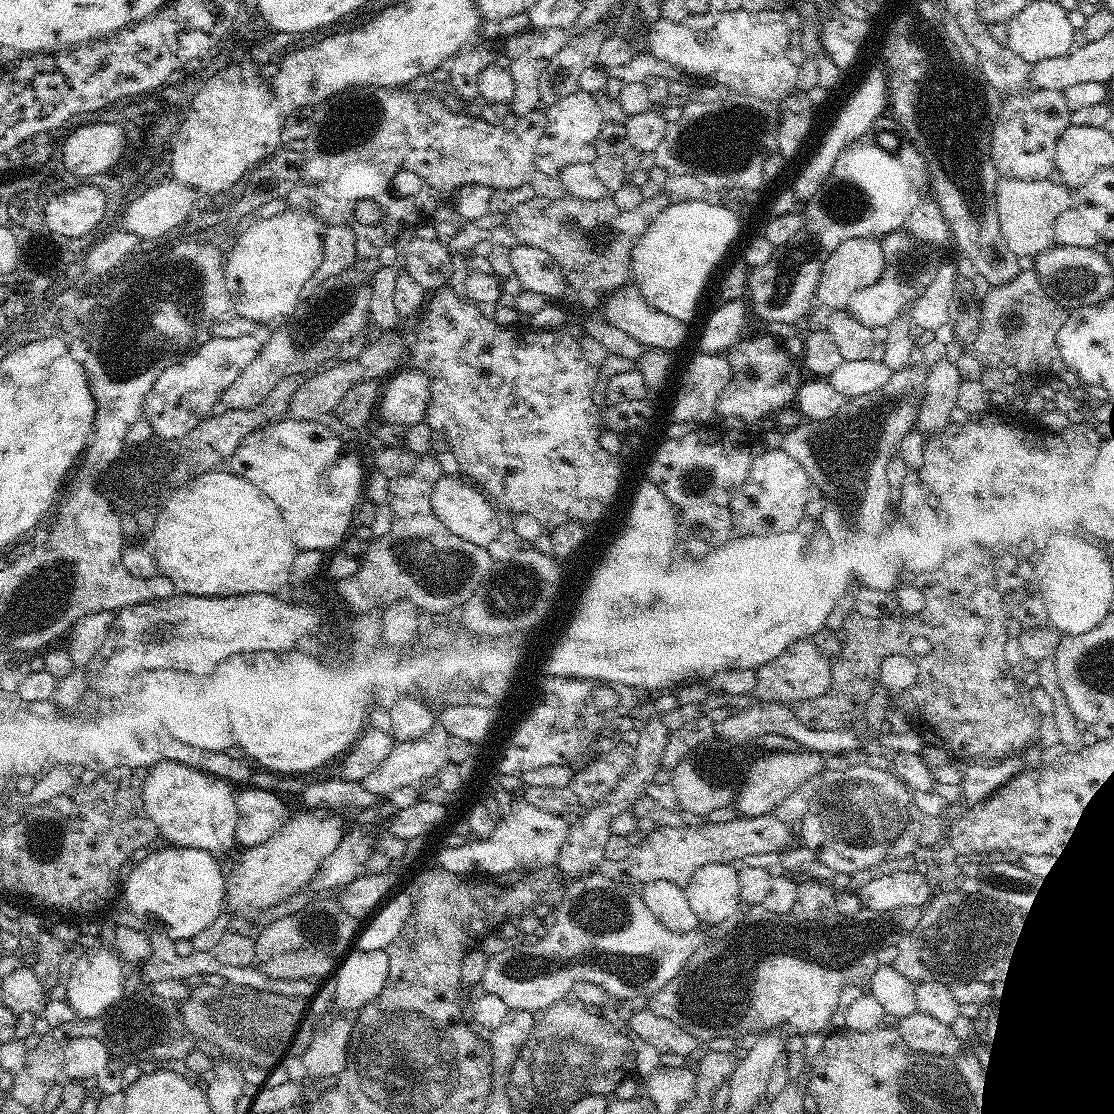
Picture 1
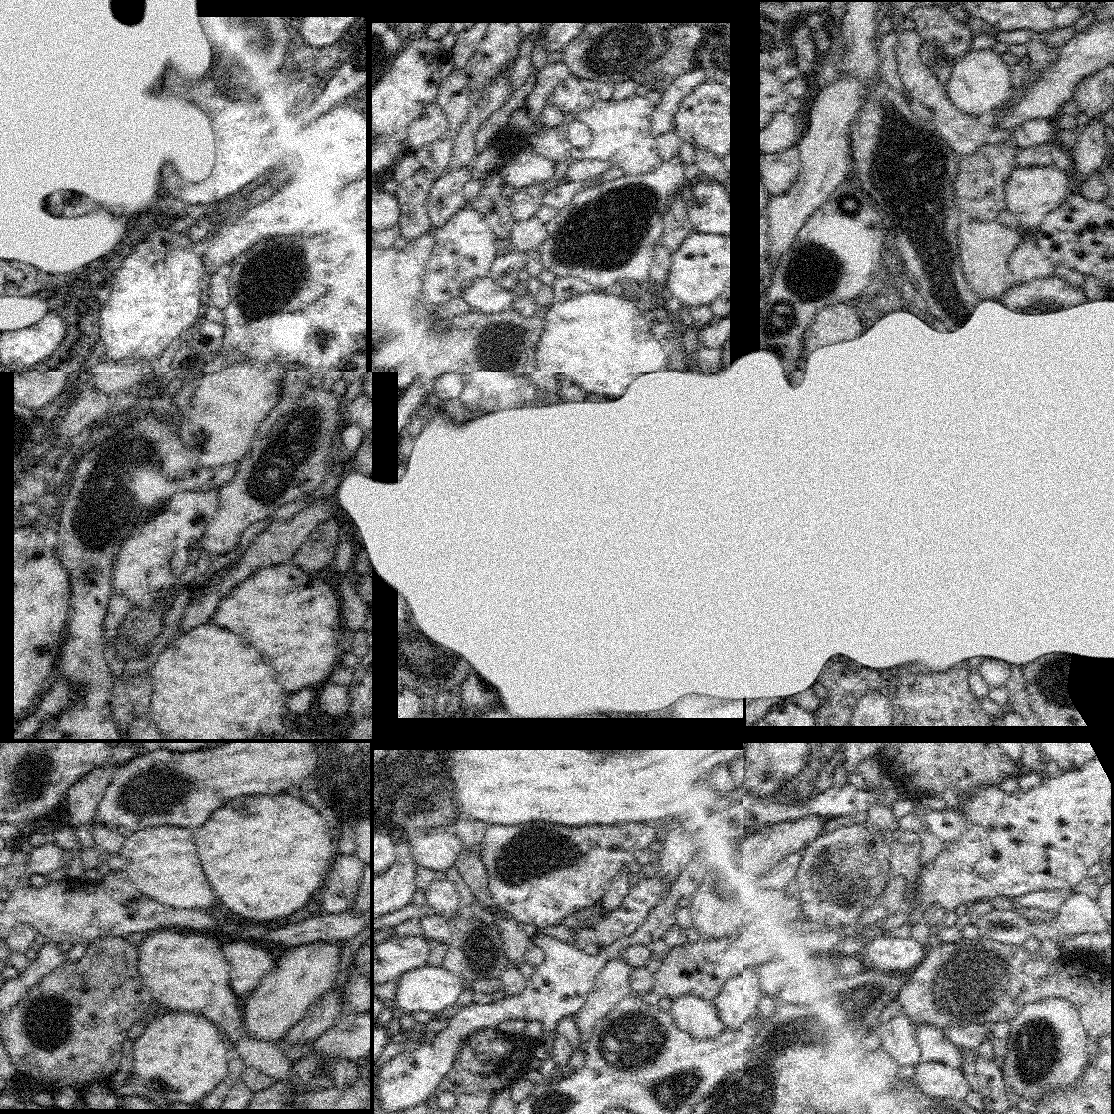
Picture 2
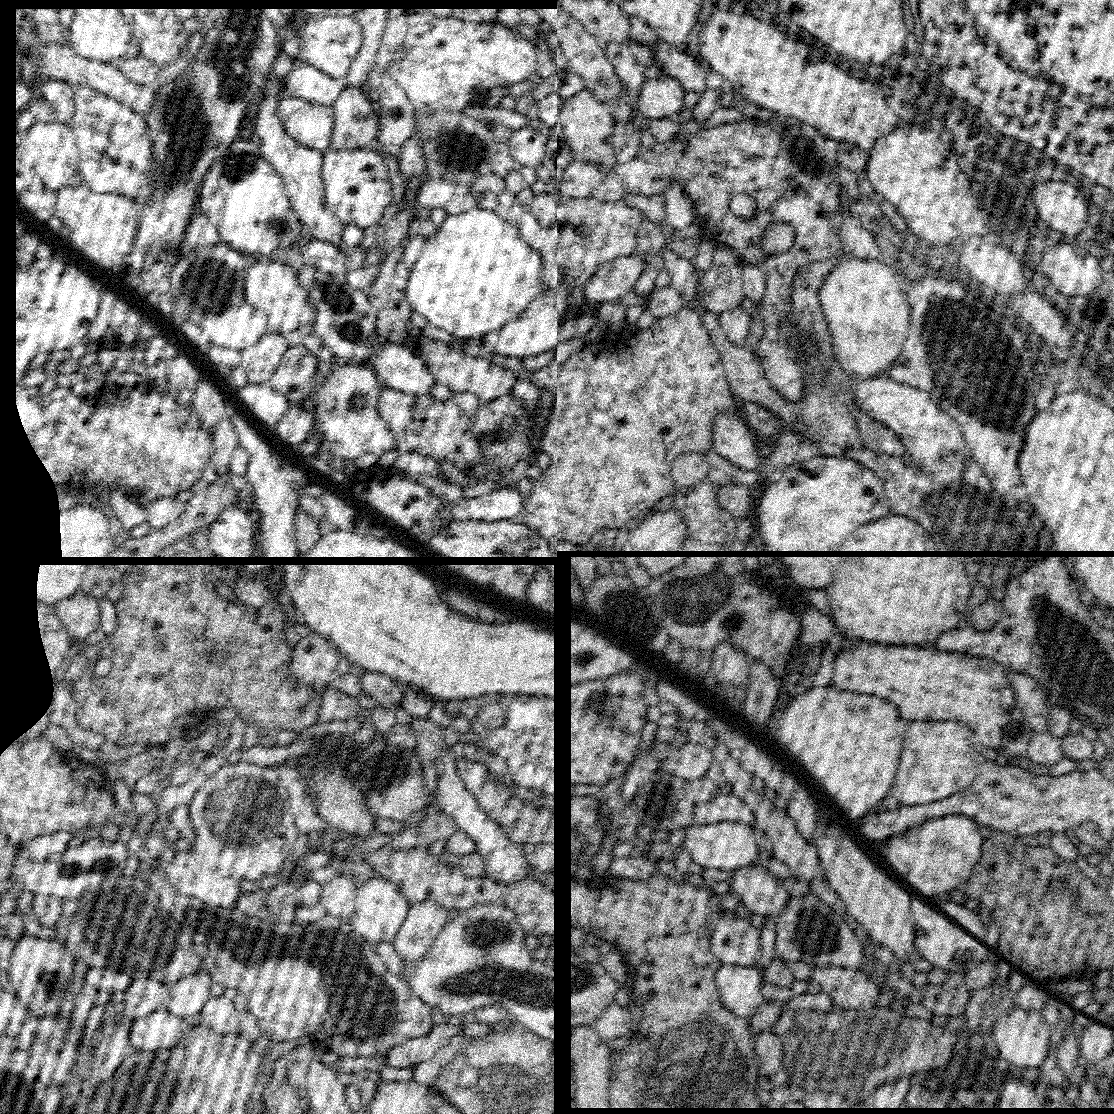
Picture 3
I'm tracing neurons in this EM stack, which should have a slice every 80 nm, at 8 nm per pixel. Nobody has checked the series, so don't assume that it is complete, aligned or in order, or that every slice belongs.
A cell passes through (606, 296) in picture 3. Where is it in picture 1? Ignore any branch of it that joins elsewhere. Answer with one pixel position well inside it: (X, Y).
(537, 270)

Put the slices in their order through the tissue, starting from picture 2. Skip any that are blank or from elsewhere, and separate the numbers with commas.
2, 1, 3

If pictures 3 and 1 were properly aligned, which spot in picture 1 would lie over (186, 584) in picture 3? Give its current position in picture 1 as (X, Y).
(941, 601)

